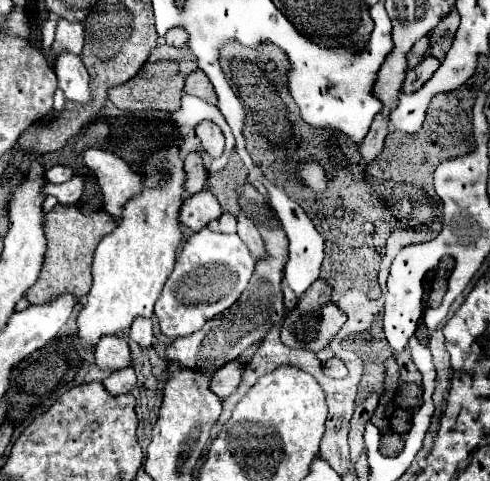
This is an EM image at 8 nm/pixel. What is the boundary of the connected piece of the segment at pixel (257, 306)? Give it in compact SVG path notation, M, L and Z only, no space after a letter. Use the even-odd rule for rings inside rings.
M241 183L239 187L249 187L249 189L245 189L245 201L243 201L245 207L243 209L245 209L247 217L261 231L261 237L265 239L265 243L269 243L269 263L257 263L255 275L249 281L247 291L237 299L237 303L233 307L223 311L215 319L209 319L199 331L191 333L187 337L175 339L171 345L165 347L167 359L179 361L183 367L199 369L209 375L213 371L217 371L217 367L221 367L223 363L237 359L249 347L261 343L261 339L265 337L269 327L283 321L283 315L285 315L283 291L281 291L281 279L283 279L283 269L285 269L285 233L281 231L281 223L279 223L275 211L271 209L271 205L265 203L263 195L249 183Z

